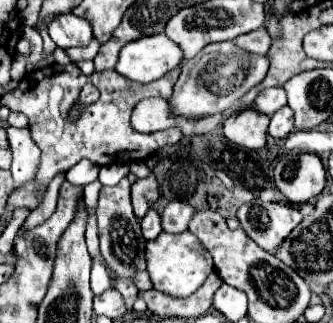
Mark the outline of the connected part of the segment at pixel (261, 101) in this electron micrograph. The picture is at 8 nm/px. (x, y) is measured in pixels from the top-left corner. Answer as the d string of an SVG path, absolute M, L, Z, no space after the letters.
M264 88L258 98L254 100L254 108L272 116L276 110L286 106L286 92L284 88Z

